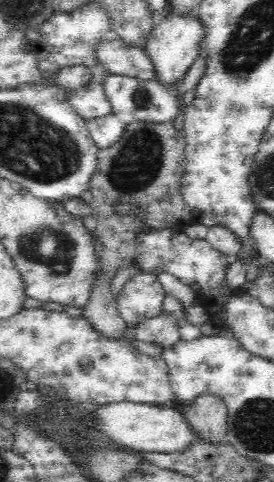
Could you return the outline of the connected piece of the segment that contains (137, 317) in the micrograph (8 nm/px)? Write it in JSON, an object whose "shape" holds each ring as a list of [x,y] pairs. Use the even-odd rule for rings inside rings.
{"shape":[[[135,271],[116,298],[120,319],[133,330],[163,313],[166,294],[157,275]]]}

